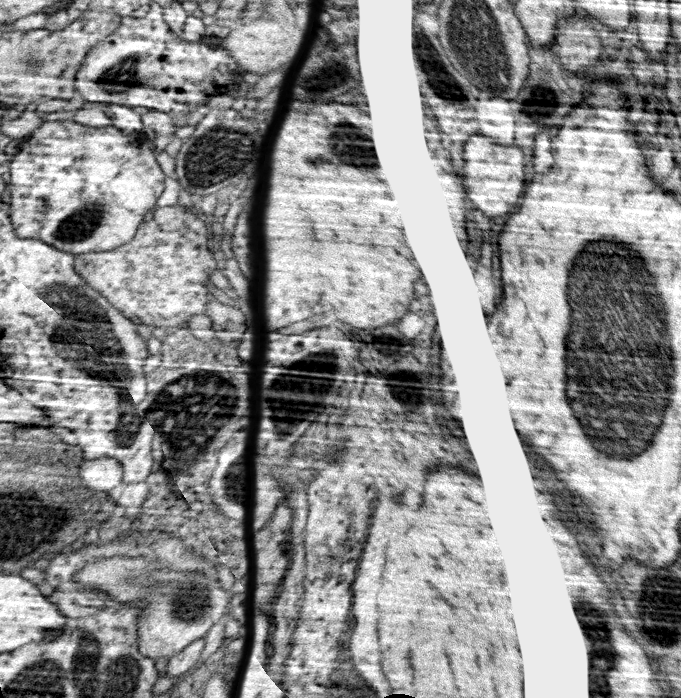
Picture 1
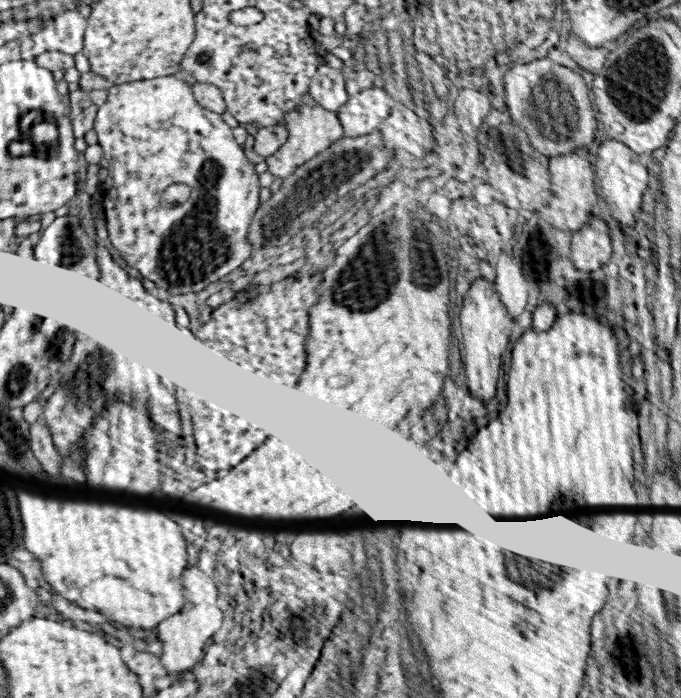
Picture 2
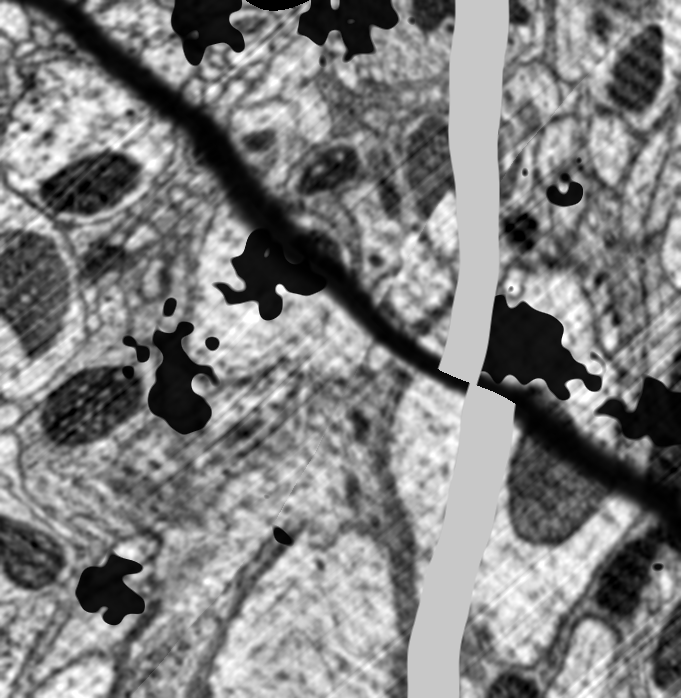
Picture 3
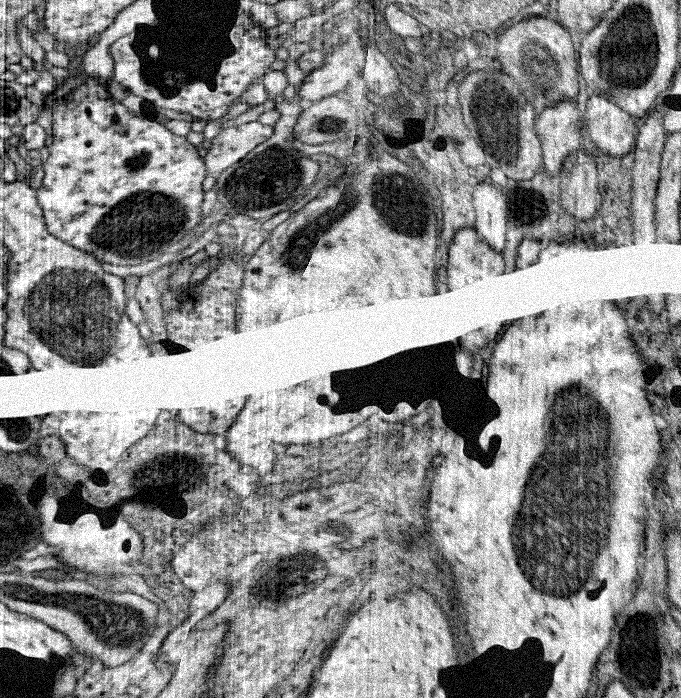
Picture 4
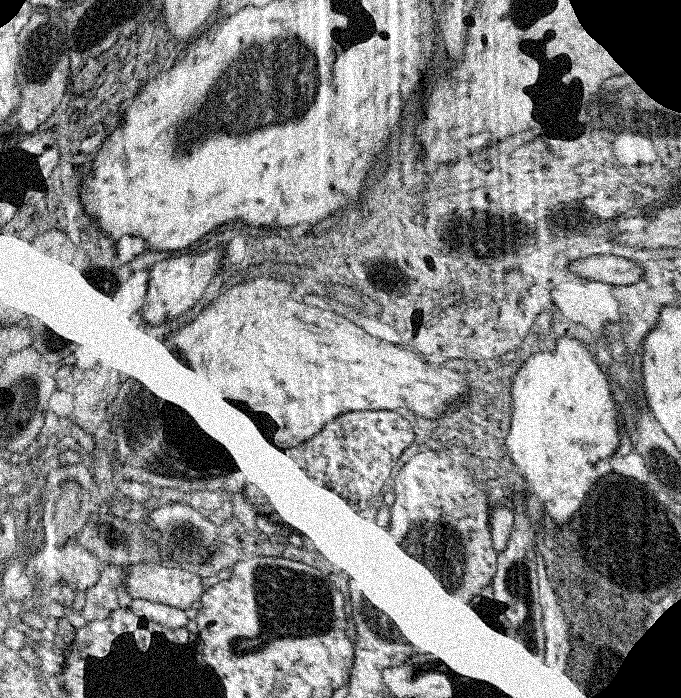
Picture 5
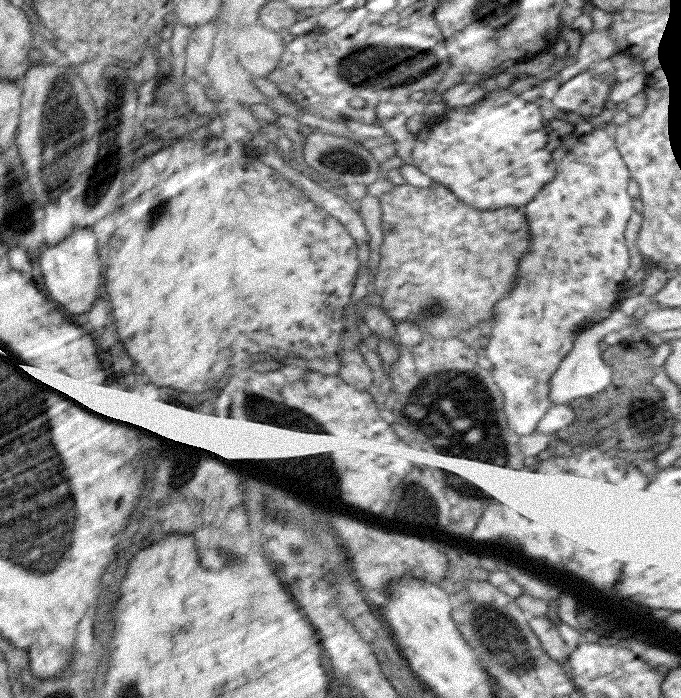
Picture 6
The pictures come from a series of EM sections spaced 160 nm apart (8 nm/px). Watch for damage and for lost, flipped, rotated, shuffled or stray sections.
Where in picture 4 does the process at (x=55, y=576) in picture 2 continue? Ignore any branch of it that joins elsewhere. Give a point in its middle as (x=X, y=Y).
(x=92, y=539)

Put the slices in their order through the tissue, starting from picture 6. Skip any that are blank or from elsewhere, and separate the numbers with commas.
6, 1, 3, 4, 5, 2

